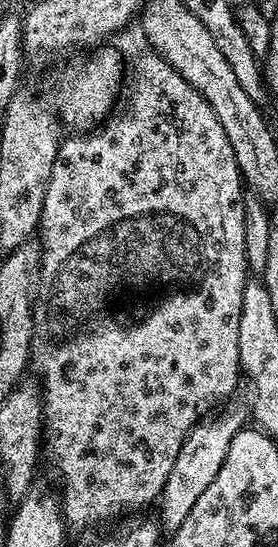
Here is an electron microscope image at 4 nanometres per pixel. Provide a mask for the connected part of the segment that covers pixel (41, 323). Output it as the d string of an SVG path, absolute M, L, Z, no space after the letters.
M154 50L146 51L132 60L130 57L118 111L94 130L86 134L71 134L68 140L66 137L60 143L39 219L37 236L41 241L41 251L35 303L31 309L35 333L31 339L29 360L43 379L41 440L46 455L47 452L51 455L59 471L59 480L63 483L61 507L68 521L115 520L122 512L135 514L146 504L154 505L163 492L169 470L173 470L173 462L177 462L177 454L192 426L216 406L230 401L235 386L241 382L237 322L241 312L241 294L249 279L245 254L243 176L239 173L237 158L233 158L233 146L229 146L229 138L225 138L225 129L221 127L221 122L217 122L217 114L213 114L213 106L209 106L209 102L205 102L205 98L201 98L201 94L197 94L197 90L193 90L193 86L189 86L189 82L185 82L185 78L181 78L181 74L177 74L163 56Z

